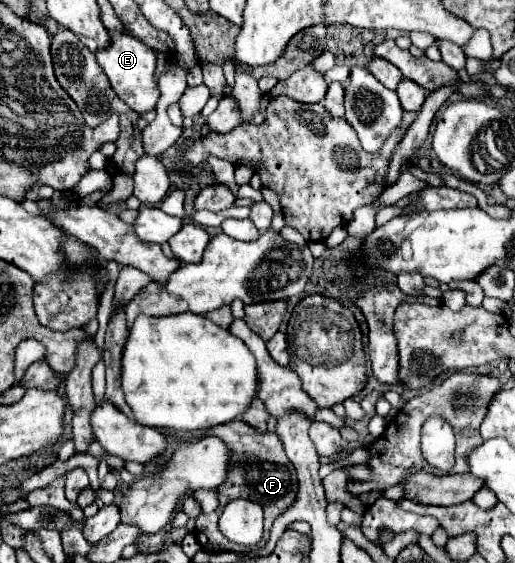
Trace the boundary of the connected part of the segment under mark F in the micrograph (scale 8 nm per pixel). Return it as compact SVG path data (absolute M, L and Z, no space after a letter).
M232 421L232 423L226 423L226 425L206 429L198 437L210 437L210 435L220 437L228 445L228 451L230 451L228 477L224 479L220 489L216 489L216 491L220 491L218 499L220 499L222 505L226 505L228 501L242 497L242 499L256 501L264 507L264 533L266 535L264 535L264 541L258 545L258 547L262 547L268 539L268 533L270 533L270 527L272 527L274 519L280 513L284 513L296 497L296 491L298 491L296 469L292 469L292 463L288 461L288 457L284 453L284 447L280 445L280 439L274 433L262 435L262 433L256 433L250 425L246 425L242 421Z

